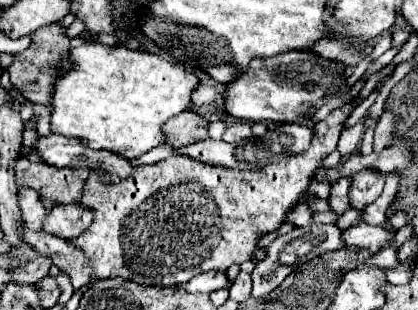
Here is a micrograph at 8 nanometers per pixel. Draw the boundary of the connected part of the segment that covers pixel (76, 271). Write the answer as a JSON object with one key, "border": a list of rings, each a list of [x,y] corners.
{"border":[[[24,228],[22,240],[28,246],[32,246],[38,254],[50,256],[52,262],[70,276],[74,292],[78,292],[82,286],[86,286],[90,282],[88,258],[82,256],[82,252],[78,248],[72,248],[70,244],[66,244],[62,238],[48,236],[42,230],[40,232],[32,232],[32,230]]]}

